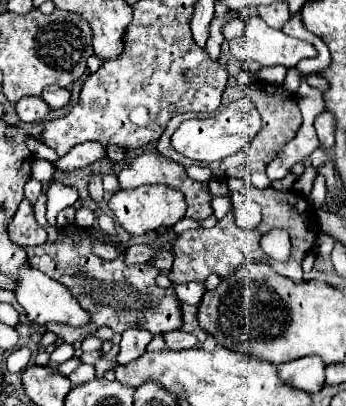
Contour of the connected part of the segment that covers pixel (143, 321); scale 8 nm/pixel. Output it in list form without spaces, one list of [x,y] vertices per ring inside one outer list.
[[[77,228],[83,236],[81,246],[75,246],[73,240],[63,232],[55,244],[41,244],[33,248],[25,248],[31,266],[39,268],[53,280],[65,284],[73,296],[79,300],[79,304],[91,314],[93,322],[85,328],[71,328],[63,324],[47,324],[47,330],[61,336],[65,342],[73,344],[75,340],[83,340],[87,334],[95,332],[99,326],[109,326],[113,332],[123,332],[123,328],[147,328],[151,334],[167,332],[167,330],[179,330],[181,328],[181,312],[179,302],[173,288],[159,288],[155,284],[155,278],[159,274],[157,268],[147,264],[135,264],[125,266],[123,256],[119,256],[113,262],[105,262],[91,254],[89,236],[95,232],[101,240],[107,240],[105,234],[97,232],[95,228]]]

